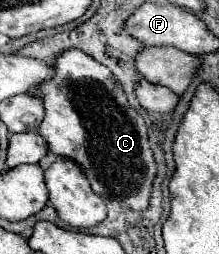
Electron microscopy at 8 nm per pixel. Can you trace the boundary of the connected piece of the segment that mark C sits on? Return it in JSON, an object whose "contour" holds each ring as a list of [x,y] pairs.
{"contour":[[[70,49],[56,57],[52,81],[38,85],[34,93],[44,99],[46,115],[38,133],[48,141],[50,151],[78,163],[96,195],[116,199],[134,211],[146,211],[158,165],[148,145],[146,123],[130,107],[110,69],[86,53]]]}

